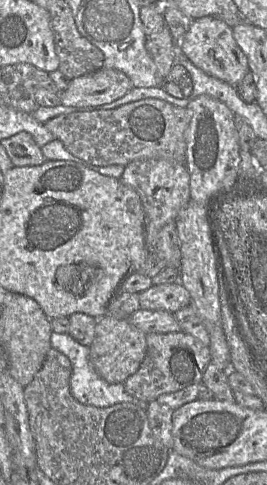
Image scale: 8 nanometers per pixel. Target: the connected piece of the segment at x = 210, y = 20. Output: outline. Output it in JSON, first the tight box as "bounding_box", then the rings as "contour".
{"bounding_box":[181,16,249,86],"contour":[[[205,16],[192,20],[181,49],[196,67],[233,86],[237,86],[249,71],[247,58],[234,39],[232,28],[217,17]]]}

